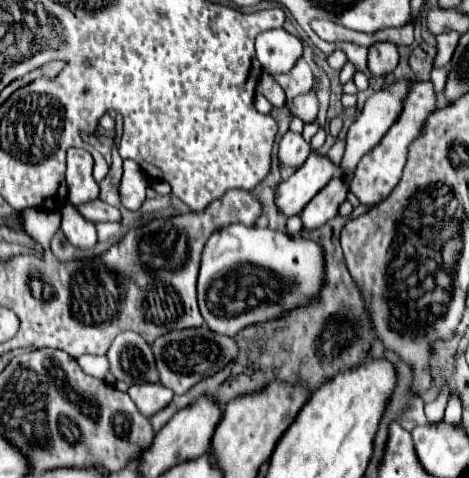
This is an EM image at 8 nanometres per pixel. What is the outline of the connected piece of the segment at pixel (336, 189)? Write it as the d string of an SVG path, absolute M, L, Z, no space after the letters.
M336 175L308 205L302 209L300 219L306 231L312 231L316 227L322 227L326 221L330 221L336 213L340 203L346 199L348 183Z

